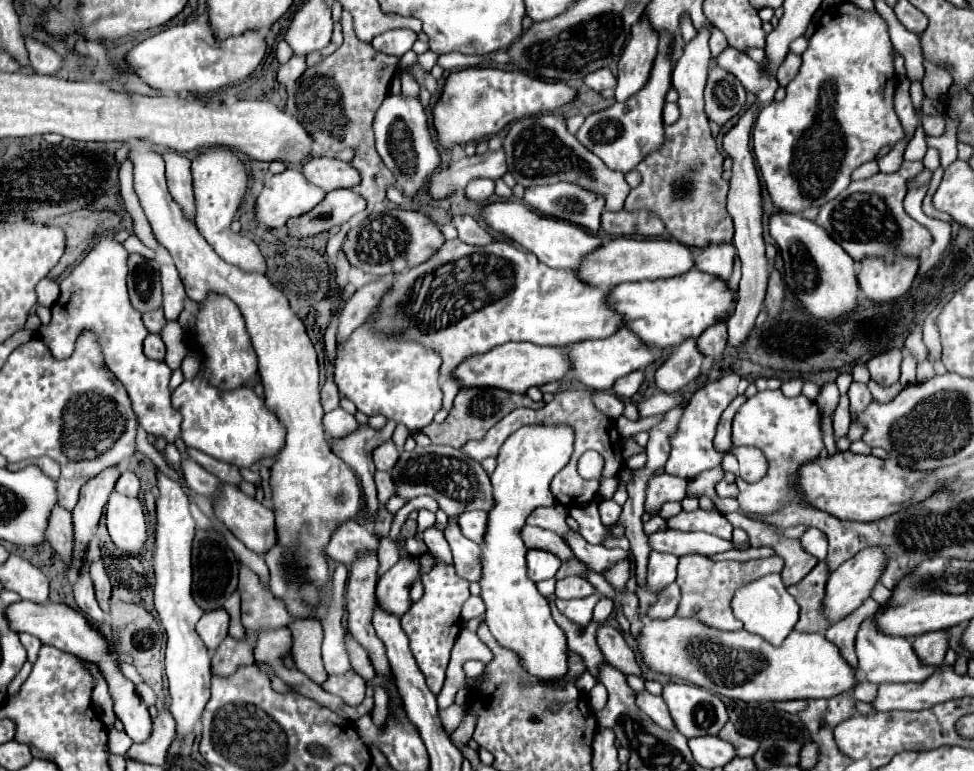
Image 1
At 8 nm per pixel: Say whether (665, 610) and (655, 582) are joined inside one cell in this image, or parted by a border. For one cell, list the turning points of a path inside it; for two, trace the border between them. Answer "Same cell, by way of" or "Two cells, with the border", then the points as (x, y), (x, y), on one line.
Two cells, with the border (646, 619), (647, 608), (656, 602), (657, 594), (661, 590), (663, 590), (664, 587), (670, 586), (673, 582), (675, 582)

